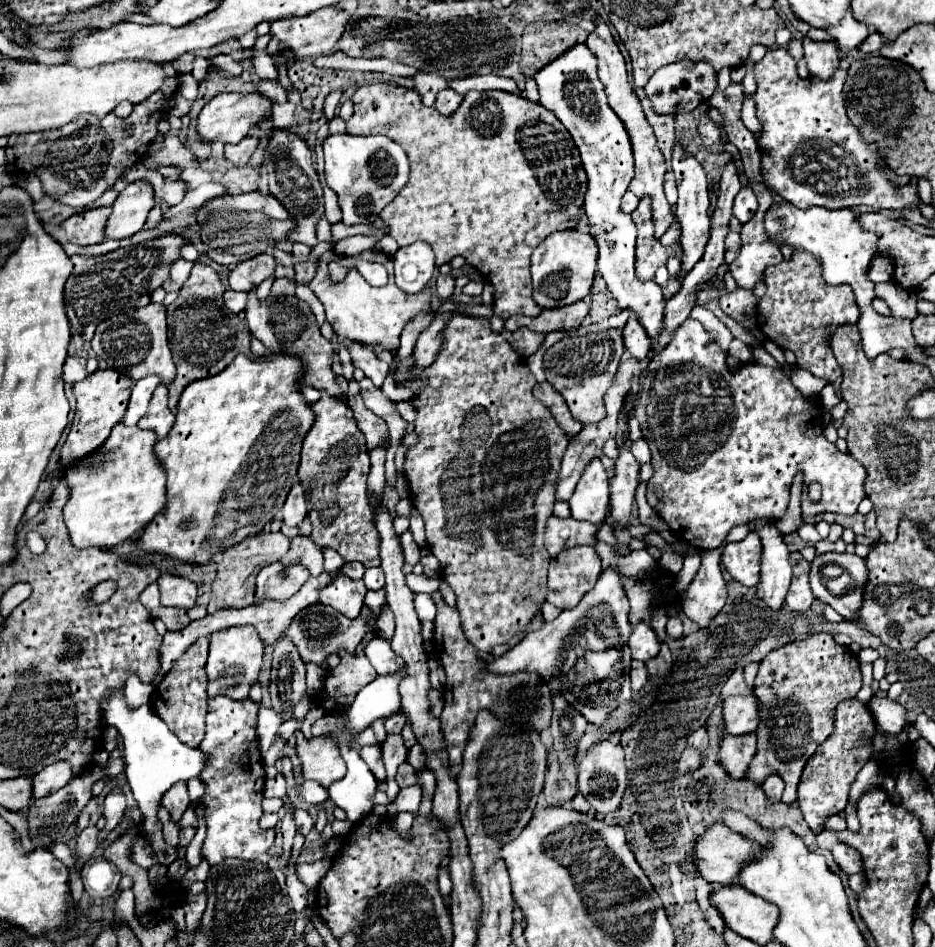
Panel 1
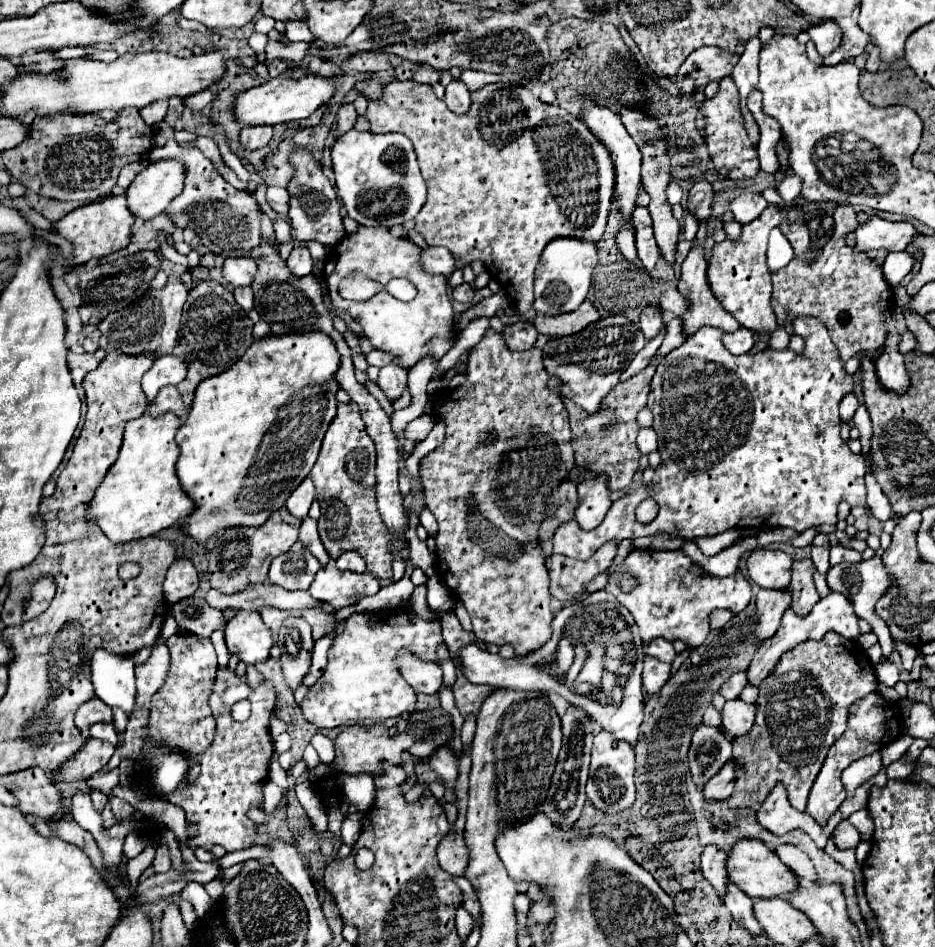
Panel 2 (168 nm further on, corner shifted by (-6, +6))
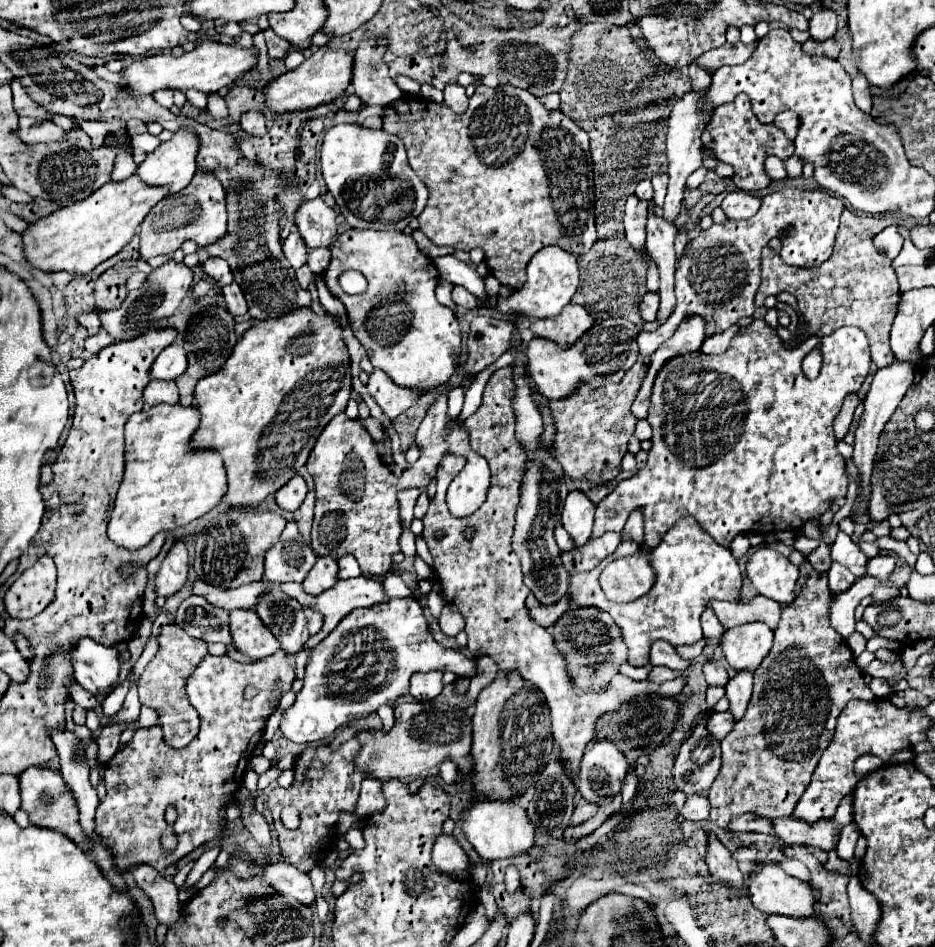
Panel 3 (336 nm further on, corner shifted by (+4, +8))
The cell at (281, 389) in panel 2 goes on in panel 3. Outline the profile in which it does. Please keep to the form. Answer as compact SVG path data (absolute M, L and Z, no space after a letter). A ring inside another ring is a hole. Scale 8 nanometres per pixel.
M306 309L284 315L282 319L260 321L250 327L236 343L226 365L196 385L196 407L202 421L192 437L192 445L210 447L222 455L228 473L228 493L222 501L242 505L244 509L256 509L272 499L278 487L288 483L306 465L326 423L330 423L334 415L344 413L350 391L350 355L336 315Z

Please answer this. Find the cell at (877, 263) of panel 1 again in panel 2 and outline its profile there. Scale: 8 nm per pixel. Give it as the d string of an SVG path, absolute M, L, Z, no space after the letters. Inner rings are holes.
M906 251L888 253L888 255L886 255L886 261L884 261L884 265L882 265L882 271L884 271L886 281L888 281L892 287L896 287L896 285L902 281L902 277L904 277L906 273L910 273L912 265L914 265L914 259L912 259L910 253L906 253Z

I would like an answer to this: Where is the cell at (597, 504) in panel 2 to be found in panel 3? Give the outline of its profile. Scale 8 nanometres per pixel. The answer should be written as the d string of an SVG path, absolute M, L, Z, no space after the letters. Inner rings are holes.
M582 491L568 493L562 509L562 525L570 533L576 547L582 547L590 539L594 511L594 503Z

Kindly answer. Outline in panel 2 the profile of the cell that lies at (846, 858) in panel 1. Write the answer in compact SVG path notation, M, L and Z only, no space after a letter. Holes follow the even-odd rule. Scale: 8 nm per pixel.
M842 821L836 829L834 829L834 843L838 849L856 849L856 845L860 843L860 833L856 827L852 827L848 821Z

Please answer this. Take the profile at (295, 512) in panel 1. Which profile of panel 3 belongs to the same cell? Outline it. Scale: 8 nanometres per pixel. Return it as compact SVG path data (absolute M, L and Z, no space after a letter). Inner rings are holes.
M294 475L294 479L290 479L290 483L286 483L284 487L278 489L276 493L276 503L280 509L284 511L298 511L298 507L302 505L304 497L308 493L306 481L300 475Z

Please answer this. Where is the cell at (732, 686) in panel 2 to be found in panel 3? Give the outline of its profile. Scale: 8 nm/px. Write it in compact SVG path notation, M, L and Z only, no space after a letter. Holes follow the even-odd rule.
M716 661L704 663L704 677L706 677L708 685L726 685L728 679L730 679L726 669L720 663L716 663Z

